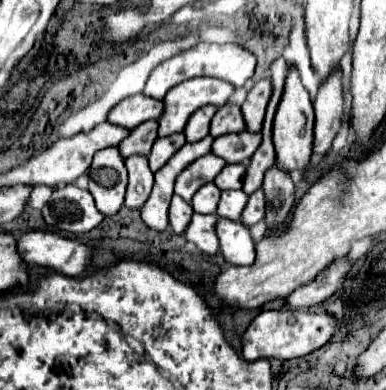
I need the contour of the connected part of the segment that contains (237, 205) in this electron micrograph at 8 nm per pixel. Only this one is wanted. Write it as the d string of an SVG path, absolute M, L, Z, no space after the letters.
M226 190L222 192L216 212L218 216L228 218L228 220L240 220L246 202L248 202L248 194L244 190Z

